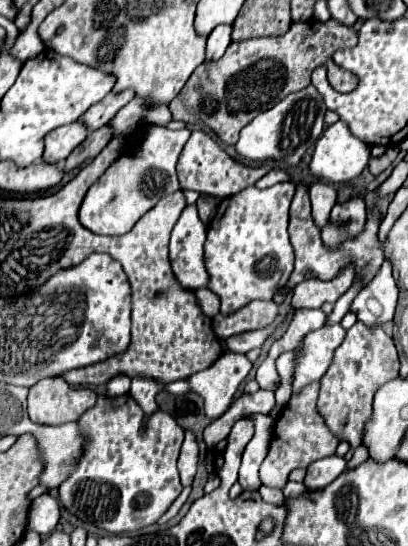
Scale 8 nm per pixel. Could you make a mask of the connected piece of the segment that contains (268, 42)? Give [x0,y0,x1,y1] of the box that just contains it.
[169,18,357,144]

